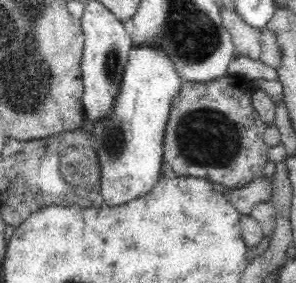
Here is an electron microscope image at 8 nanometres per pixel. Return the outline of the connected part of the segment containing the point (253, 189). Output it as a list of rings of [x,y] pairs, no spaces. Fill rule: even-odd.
[[[263,176],[256,177],[241,188],[228,188],[223,197],[241,217],[250,217],[252,207],[258,203],[268,202],[272,193],[271,178]]]

